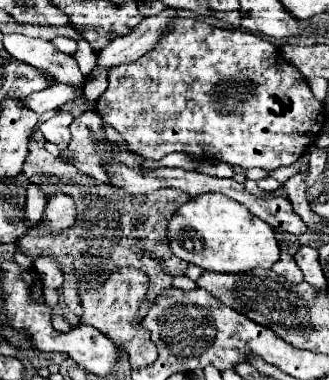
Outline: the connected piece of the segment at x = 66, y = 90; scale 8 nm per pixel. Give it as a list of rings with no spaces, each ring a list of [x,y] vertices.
[[[50,85],[34,95],[28,95],[22,103],[26,109],[42,115],[46,111],[54,111],[60,105],[68,101],[76,101],[78,95],[74,95],[74,87],[62,87],[62,85]]]

